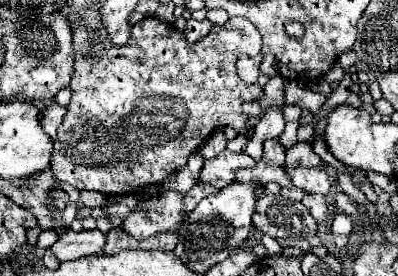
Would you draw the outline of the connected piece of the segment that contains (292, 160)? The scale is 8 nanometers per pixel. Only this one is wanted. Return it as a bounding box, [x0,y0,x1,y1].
[285,140,321,166]

